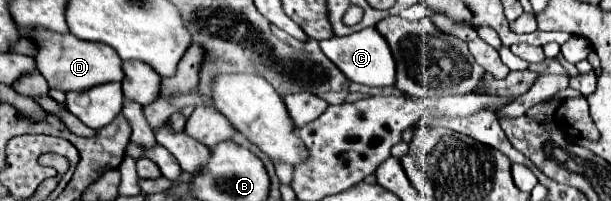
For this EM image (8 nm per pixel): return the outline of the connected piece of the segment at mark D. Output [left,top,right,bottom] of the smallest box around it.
[18,27,124,93]

